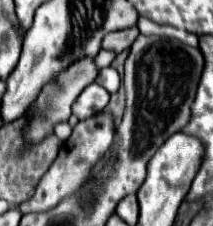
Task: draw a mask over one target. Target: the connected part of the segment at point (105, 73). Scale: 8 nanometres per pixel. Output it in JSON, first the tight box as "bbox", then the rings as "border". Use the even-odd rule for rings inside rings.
{"bbox":[96,66,120,94],"border":[[[108,66],[108,68],[100,70],[96,84],[104,86],[104,88],[106,88],[110,94],[114,94],[114,92],[118,90],[118,86],[120,86],[120,74],[118,74],[118,72],[116,72],[112,66]]]}

